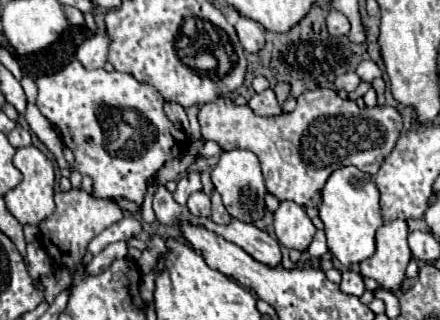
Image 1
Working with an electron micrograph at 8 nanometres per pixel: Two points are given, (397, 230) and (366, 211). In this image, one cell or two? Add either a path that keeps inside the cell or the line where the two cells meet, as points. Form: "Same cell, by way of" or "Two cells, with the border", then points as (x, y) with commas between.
Two cells, with the border (357, 267), (362, 261), (365, 261), (366, 259), (369, 259), (370, 257), (372, 257), (372, 255), (374, 255), (376, 250), (376, 231), (385, 222)

